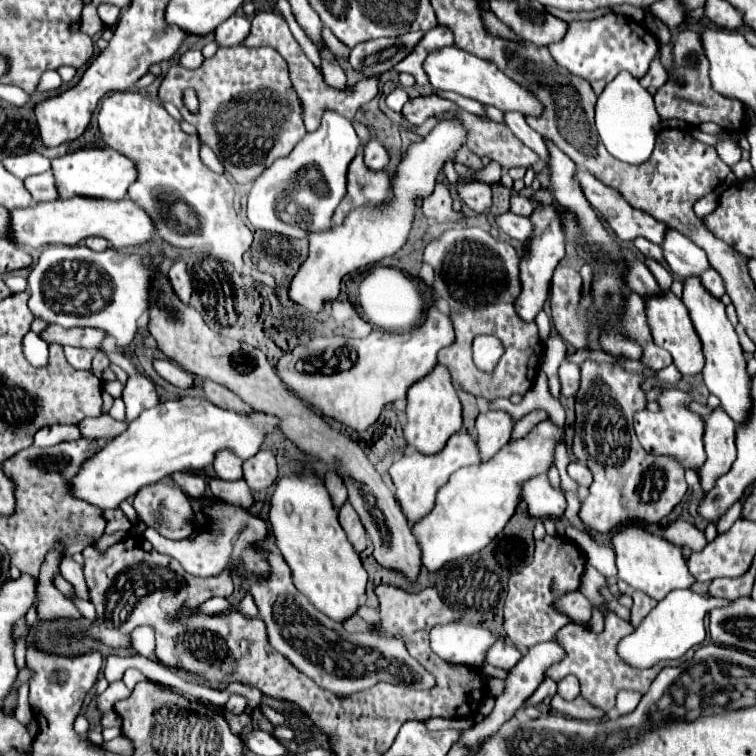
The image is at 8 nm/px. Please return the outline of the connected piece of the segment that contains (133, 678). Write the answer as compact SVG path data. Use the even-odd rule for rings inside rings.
M128 668L126 672L124 672L124 676L122 676L122 682L132 690L140 680L146 680L146 676L142 674L142 672L138 672L136 668Z

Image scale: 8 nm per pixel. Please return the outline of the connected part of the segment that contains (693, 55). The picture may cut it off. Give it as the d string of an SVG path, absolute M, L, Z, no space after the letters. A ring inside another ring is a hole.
M682 30L672 44L672 68L668 70L668 82L658 88L656 92L656 110L662 114L664 120L678 118L686 124L702 124L714 122L728 132L744 130L744 104L732 102L720 94L716 94L710 86L710 62L704 56L704 48L700 44L700 34L694 30Z

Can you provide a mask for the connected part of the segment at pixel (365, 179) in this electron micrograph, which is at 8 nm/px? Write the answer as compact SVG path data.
M358 154L358 158L354 158L354 162L348 168L348 194L336 208L332 222L334 226L340 226L352 208L368 204L384 204L390 198L392 198L392 188L388 172L370 170L362 162L362 154Z

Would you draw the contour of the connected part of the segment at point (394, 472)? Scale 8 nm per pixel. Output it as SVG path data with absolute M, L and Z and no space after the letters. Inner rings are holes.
M454 434L448 444L444 446L442 452L438 452L436 456L424 456L420 452L406 452L402 454L392 466L390 466L390 476L392 476L392 482L394 482L394 496L404 512L404 516L408 518L410 524L422 520L432 508L434 508L434 500L436 500L436 492L448 482L450 474L456 472L458 468L464 468L464 466L472 466L472 464L478 464L480 458L478 458L478 448L476 448L476 442L470 434Z

